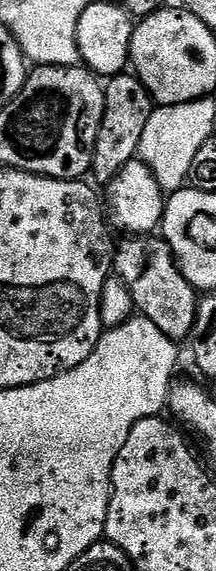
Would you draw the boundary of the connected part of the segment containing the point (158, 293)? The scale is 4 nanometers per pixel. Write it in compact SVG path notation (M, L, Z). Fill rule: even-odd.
M127 236L113 254L113 274L129 292L131 305L142 317L153 320L165 336L190 339L200 295L175 265L171 249L159 236Z

